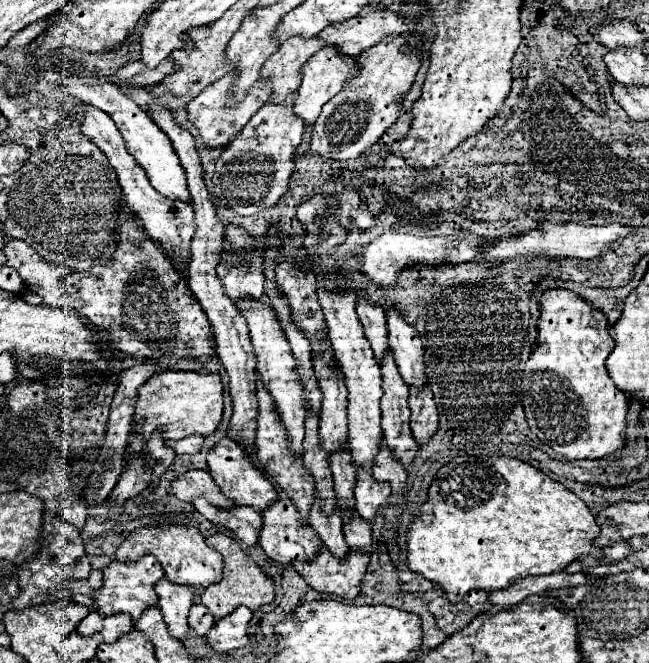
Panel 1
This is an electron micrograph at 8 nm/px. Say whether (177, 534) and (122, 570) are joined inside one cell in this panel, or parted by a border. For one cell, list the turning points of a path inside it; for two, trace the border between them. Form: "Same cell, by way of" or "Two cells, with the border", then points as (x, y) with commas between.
Two cells, with the border (115, 558), (117, 560), (133, 561), (136, 559), (141, 559), (144, 555), (153, 555), (160, 562), (160, 565), (164, 568), (165, 576)

